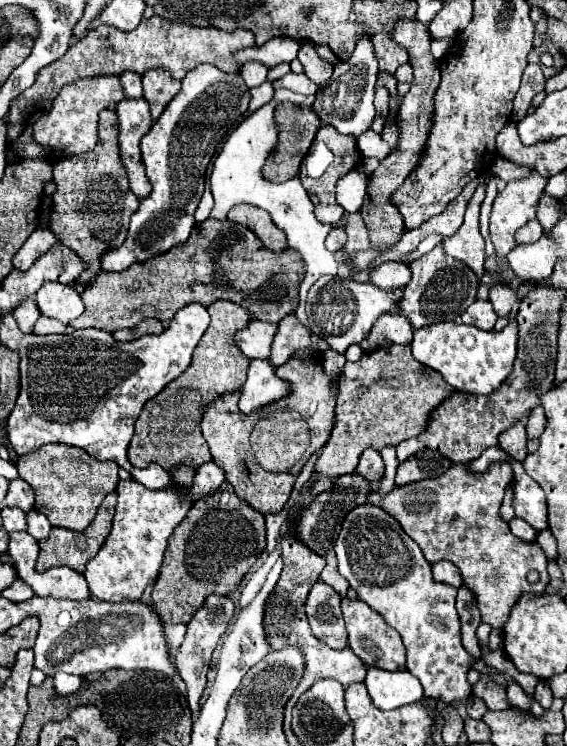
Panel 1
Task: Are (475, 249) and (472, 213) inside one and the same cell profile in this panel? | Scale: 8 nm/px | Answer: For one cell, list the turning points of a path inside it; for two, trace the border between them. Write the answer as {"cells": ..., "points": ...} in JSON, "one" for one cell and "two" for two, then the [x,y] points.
{"cells":"one","points":[[472,231]]}

